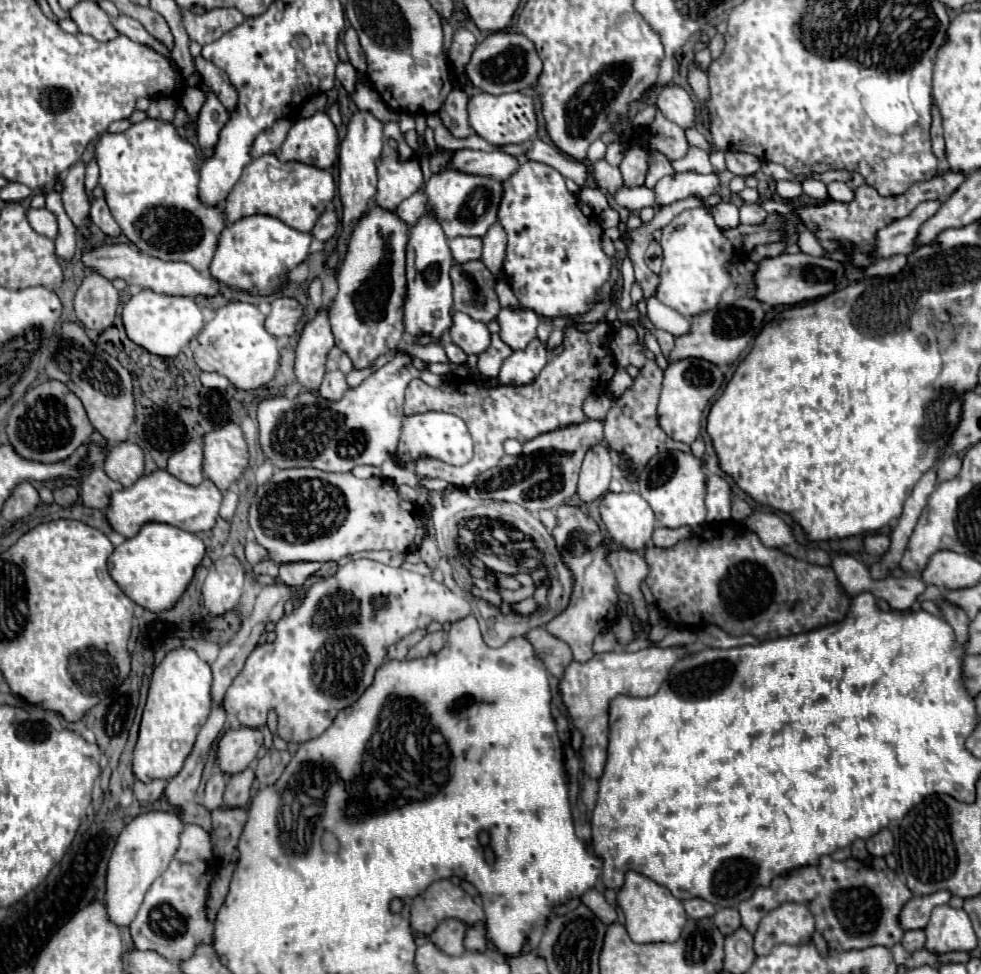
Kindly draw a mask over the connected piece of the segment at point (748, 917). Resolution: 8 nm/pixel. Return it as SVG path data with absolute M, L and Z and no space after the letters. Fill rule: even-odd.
M821 856L817 866L789 870L777 876L771 882L771 886L757 888L749 900L743 900L739 904L739 914L741 914L741 926L747 928L749 932L755 932L765 912L777 908L783 902L799 902L813 912L815 926L827 940L829 948L861 950L873 944L891 948L903 938L899 912L911 896L913 894L909 892L905 880L889 868L875 870L855 858L837 862L831 856Z

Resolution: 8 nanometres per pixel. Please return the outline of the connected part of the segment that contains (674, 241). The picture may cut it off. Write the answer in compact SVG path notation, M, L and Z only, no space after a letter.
M707 208L683 210L677 214L661 232L661 248L663 248L663 268L659 272L659 286L655 298L665 306L671 306L681 316L691 320L693 316L715 308L721 300L721 294L733 286L733 278L727 270L727 264L735 264L747 248L749 252L761 244L773 244L785 240L783 214L771 212L761 224L753 226L735 226L735 228L719 228Z

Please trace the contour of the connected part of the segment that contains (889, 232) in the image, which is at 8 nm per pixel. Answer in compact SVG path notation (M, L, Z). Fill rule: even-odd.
M939 200L919 204L909 216L905 216L905 220L893 220L893 224L881 228L881 232L877 232L875 236L875 258L889 258L895 254L913 252L919 226L927 218L931 218L939 210L939 206Z

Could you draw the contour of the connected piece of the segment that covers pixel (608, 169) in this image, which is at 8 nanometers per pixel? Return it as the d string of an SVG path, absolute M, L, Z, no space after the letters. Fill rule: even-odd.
M597 160L591 166L593 176L597 180L597 186L603 188L605 192L613 194L617 188L623 186L623 178L621 178L621 170L617 166L609 166L605 160Z

